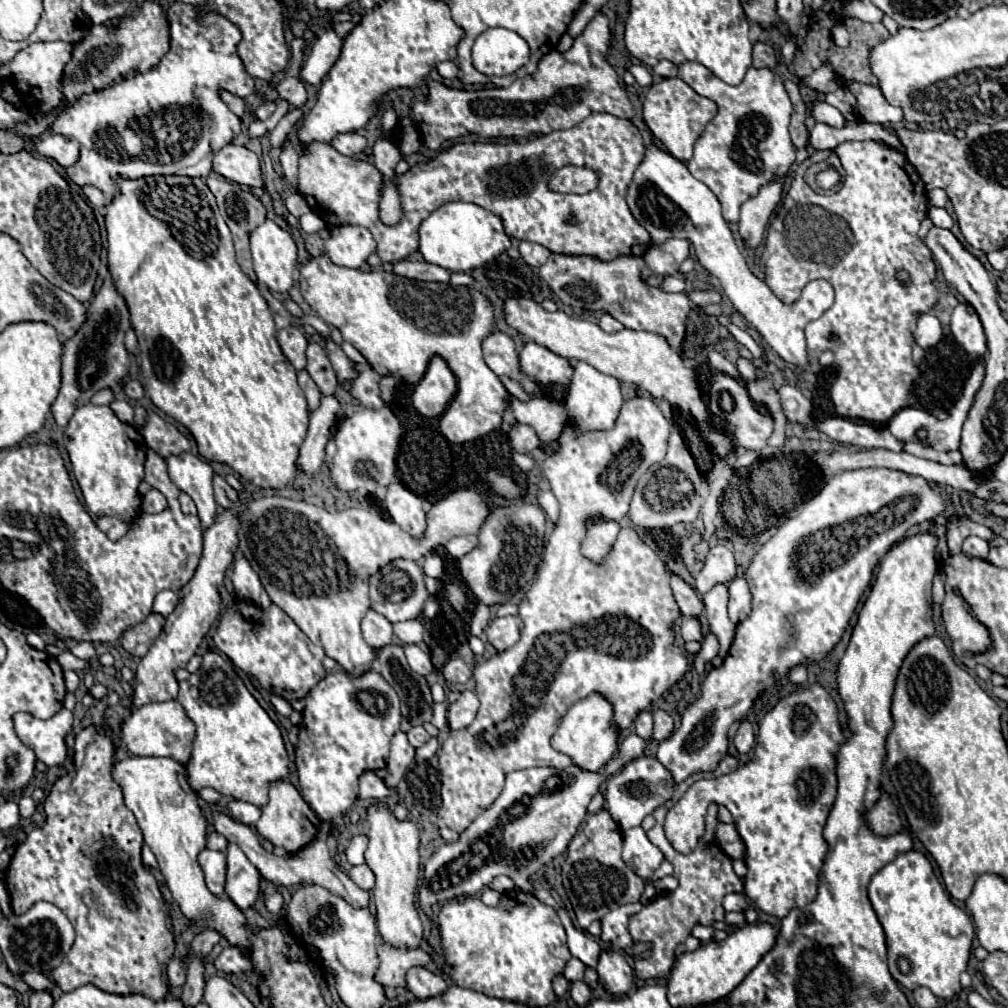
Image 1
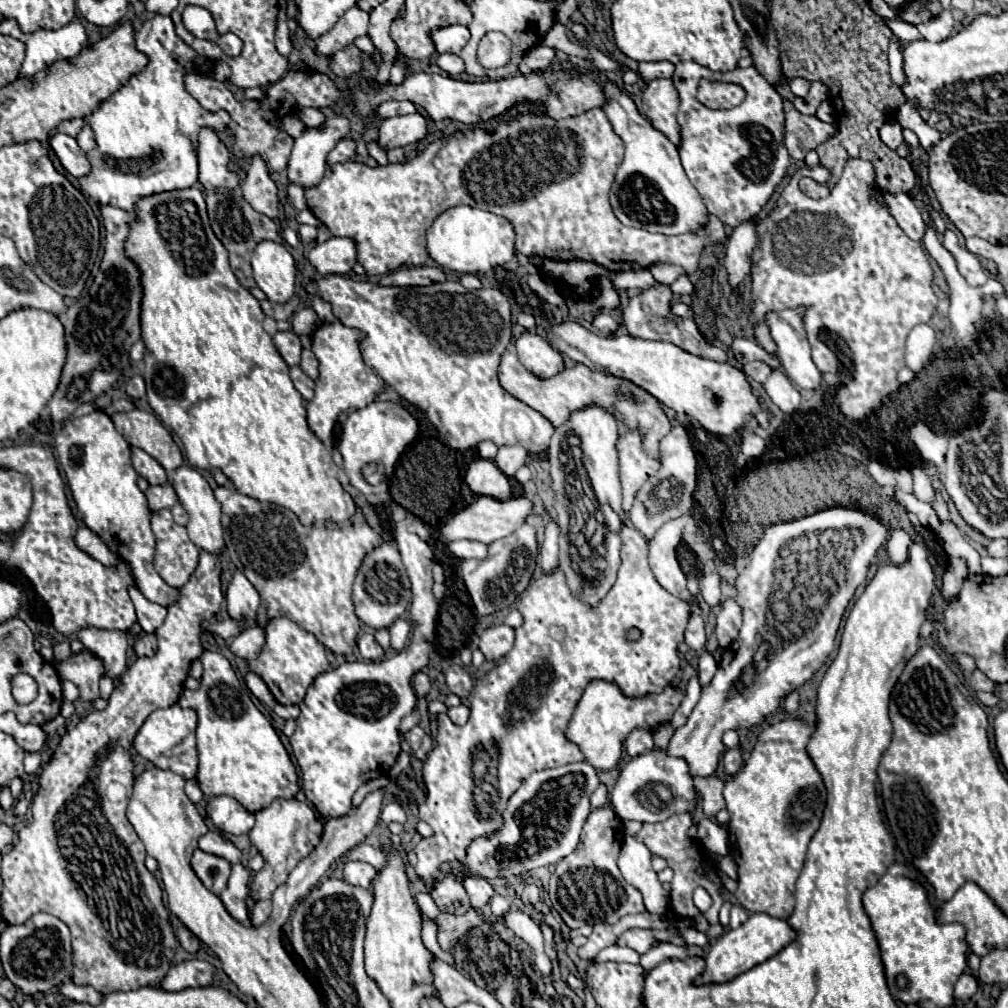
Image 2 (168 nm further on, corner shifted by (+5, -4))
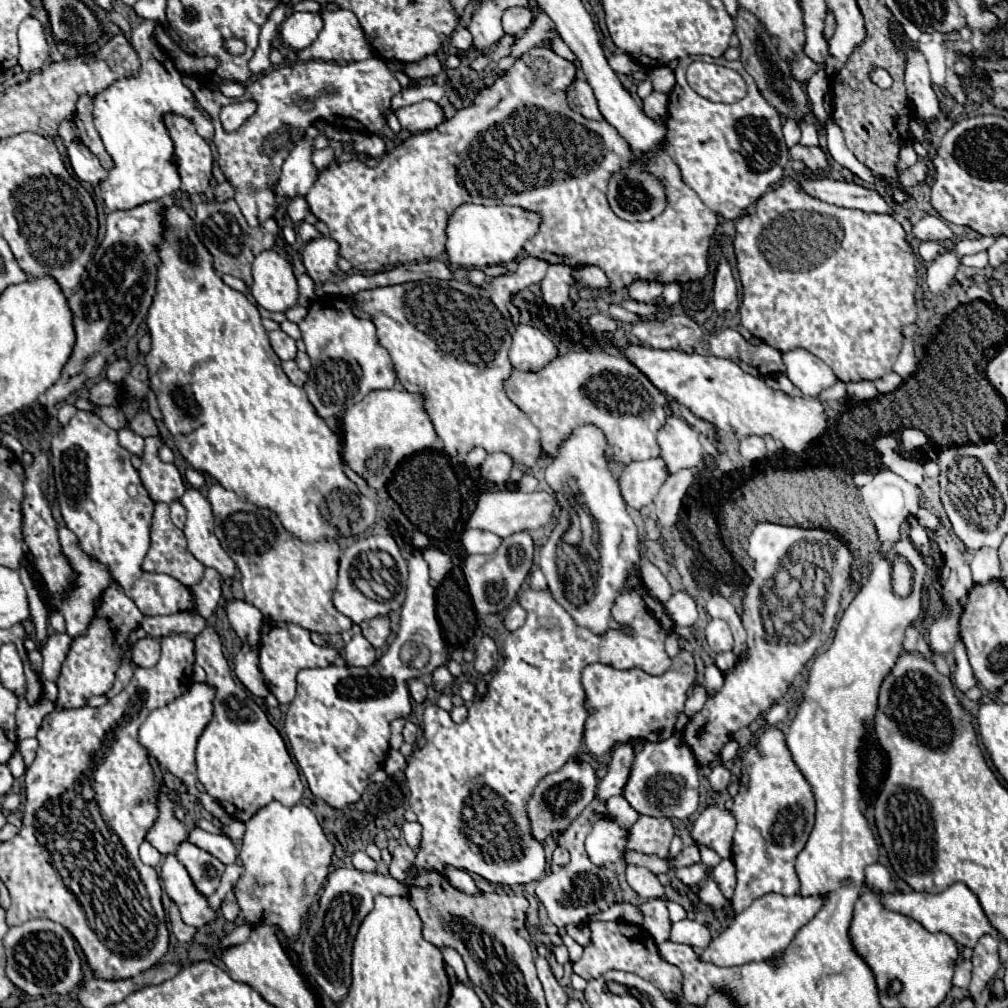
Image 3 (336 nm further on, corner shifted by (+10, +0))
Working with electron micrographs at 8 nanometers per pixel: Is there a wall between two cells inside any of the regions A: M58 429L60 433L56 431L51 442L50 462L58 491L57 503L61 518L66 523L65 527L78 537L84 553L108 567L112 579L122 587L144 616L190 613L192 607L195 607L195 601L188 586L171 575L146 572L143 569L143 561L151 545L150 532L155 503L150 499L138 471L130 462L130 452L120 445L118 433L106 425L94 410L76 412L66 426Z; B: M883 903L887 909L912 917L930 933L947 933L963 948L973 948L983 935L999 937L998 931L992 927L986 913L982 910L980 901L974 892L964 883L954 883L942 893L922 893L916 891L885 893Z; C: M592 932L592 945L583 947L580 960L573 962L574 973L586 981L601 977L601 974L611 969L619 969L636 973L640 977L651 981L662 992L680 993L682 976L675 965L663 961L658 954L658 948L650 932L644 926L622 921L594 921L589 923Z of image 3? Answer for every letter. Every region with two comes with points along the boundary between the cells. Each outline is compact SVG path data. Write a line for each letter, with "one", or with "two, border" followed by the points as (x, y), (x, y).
A: one
B: one
C: one

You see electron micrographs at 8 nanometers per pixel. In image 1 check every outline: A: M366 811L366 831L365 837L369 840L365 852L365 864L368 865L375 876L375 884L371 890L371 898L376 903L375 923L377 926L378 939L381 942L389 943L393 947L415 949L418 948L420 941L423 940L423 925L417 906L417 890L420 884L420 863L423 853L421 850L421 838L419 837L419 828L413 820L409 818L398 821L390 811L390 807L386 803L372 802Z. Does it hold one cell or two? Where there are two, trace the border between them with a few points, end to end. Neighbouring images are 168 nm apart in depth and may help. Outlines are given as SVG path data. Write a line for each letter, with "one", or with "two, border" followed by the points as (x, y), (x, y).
A: one

